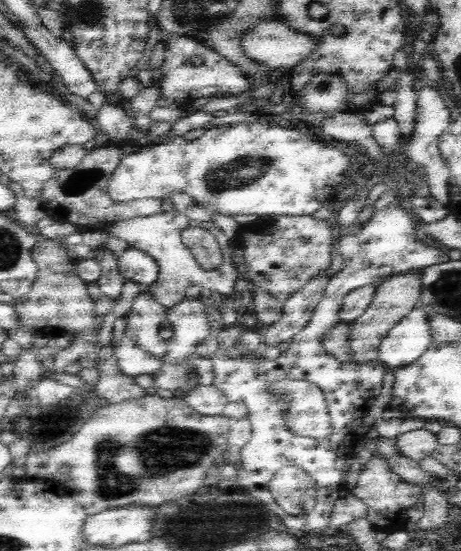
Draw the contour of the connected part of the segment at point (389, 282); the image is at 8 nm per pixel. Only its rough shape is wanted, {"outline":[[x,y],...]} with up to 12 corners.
{"outline":[[424,268],[391,274],[352,322],[358,361],[378,347],[416,305]]}

